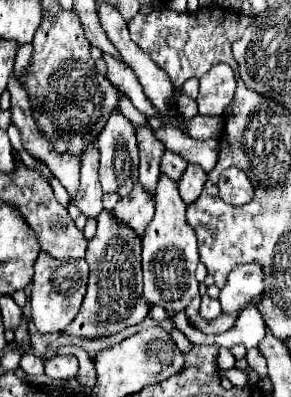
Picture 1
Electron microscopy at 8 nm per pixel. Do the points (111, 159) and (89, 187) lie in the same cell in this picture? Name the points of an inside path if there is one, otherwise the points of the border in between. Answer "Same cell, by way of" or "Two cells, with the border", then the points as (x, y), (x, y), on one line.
Two cells, with the border (97, 141), (98, 148), (100, 148), (101, 152), (99, 157), (98, 178), (104, 194)

